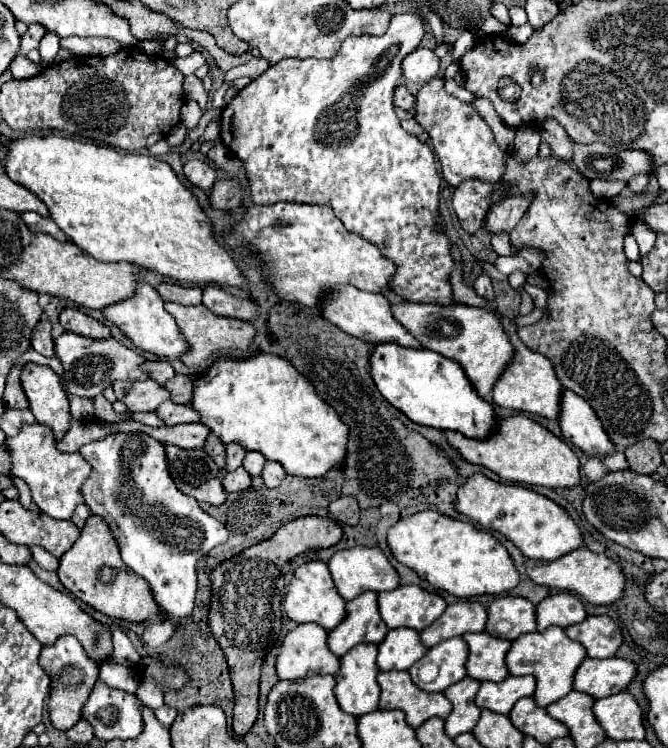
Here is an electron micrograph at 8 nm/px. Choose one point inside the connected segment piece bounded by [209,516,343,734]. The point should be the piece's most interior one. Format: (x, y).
(245, 614)

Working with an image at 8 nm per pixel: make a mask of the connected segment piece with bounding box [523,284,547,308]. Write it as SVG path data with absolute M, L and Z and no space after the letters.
M525 284L523 286L523 290L533 298L533 302L535 302L535 306L537 308L543 308L545 304L547 304L547 292L543 290L543 288L539 288L539 286L529 286L529 284Z

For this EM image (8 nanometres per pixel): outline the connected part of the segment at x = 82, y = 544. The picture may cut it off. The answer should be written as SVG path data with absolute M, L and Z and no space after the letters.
M91 516L87 520L77 542L61 556L57 574L61 584L73 596L111 618L123 618L137 624L155 616L165 618L153 600L153 592L149 592L149 584L145 584L141 576L133 576L133 572L121 564L121 552L117 552L117 544L113 544L113 536L109 536L109 528L99 516Z

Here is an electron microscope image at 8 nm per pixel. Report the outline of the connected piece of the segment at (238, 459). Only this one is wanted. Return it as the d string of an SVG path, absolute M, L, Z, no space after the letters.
M237 442L227 444L225 448L227 448L227 470L237 470L241 466L247 450L241 444L237 444Z

